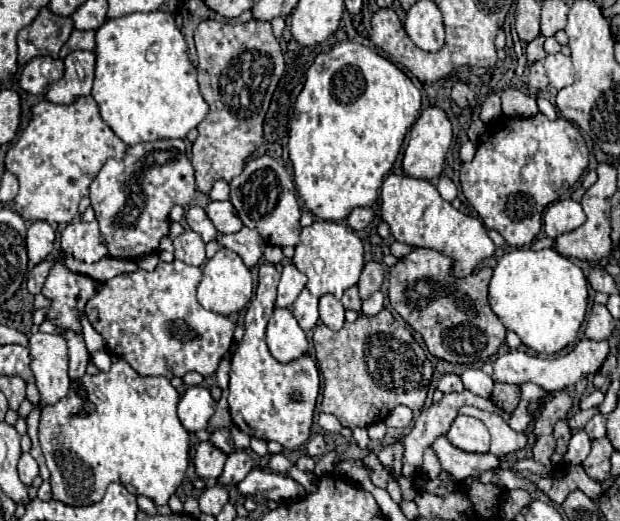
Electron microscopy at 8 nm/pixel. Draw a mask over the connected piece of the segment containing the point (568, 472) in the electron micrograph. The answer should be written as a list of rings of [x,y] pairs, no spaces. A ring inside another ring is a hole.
[[[563,466],[563,468],[555,470],[553,488],[547,492],[547,496],[553,502],[561,504],[567,498],[567,494],[573,490],[583,490],[593,500],[599,500],[599,496],[603,494],[601,484],[591,480],[581,466]]]

